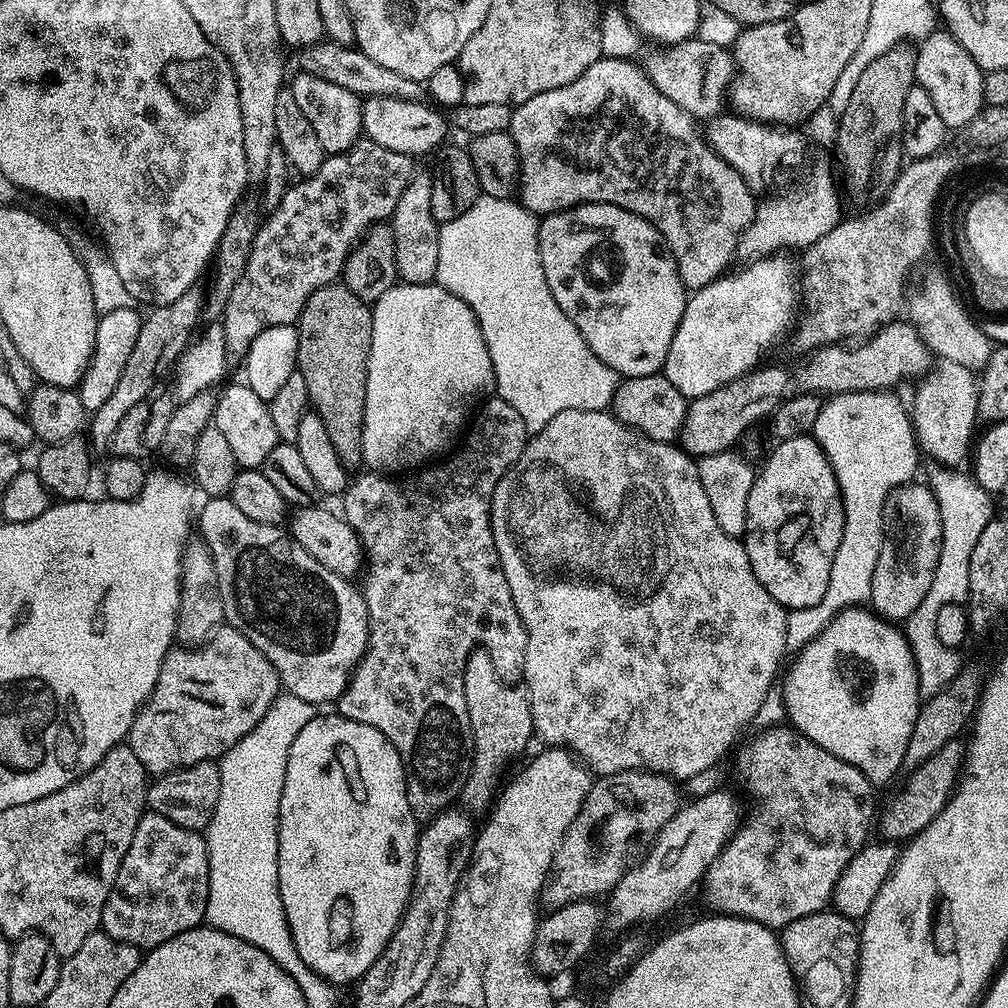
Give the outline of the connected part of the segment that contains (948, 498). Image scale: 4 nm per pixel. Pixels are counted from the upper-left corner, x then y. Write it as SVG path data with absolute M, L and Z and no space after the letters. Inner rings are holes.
M933 463L928 472L926 483L932 489L940 513L942 514L942 546L938 554L938 566L934 570L934 582L930 582L930 590L926 590L926 604L932 622L937 620L942 606L951 604L967 605L970 594L970 556L974 554L974 546L978 546L978 538L982 538L982 530L994 518L992 512L993 493L982 490L976 477L960 468L945 468L942 464Z

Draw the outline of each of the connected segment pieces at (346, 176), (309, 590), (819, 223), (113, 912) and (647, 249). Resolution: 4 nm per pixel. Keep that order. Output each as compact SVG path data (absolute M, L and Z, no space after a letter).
M361 138L344 152L325 155L322 166L318 166L314 175L297 179L297 184L295 181L288 187L282 202L267 213L256 232L246 270L242 270L242 278L238 278L238 286L234 286L230 292L230 302L226 302L224 307L224 337L233 357L244 357L250 342L254 342L262 330L270 330L270 326L296 324L310 294L341 279L344 263L364 239L368 229L391 221L394 206L398 206L398 198L402 198L402 190L406 190L412 181L412 164L413 157L386 150L386 146L378 146L372 140Z
M208 498L203 502L205 504L201 508L199 505L198 508L198 536L208 545L212 555L218 586L222 594L222 606L224 607L227 627L237 628L239 632L246 634L246 638L250 638L250 642L254 642L254 646L258 646L258 650L262 650L266 662L270 662L270 666L274 666L274 670L280 679L280 687L287 695L297 696L302 698L302 702L310 702L317 706L328 703L328 705L331 705L339 700L342 690L346 688L353 670L356 669L356 664L368 648L368 611L361 589L357 585L355 588L352 585L355 583L351 579L326 570L326 566L322 566L322 562L314 562L314 558L310 558L310 554L306 554L306 550L302 550L302 546L298 546L298 542L293 540L285 529L283 532L283 527L254 522L254 518L246 518L246 514L242 514L242 510L238 510L238 506L234 506L231 498Z
M816 168L801 182L797 192L784 192L769 200L761 199L756 205L756 213L750 226L740 236L739 255L748 256L746 258L749 261L754 261L792 250L788 248L808 248L818 242L822 234L830 234L830 230L834 230L834 226L840 223L840 196L842 200L837 181L836 184L832 181L832 176L826 169Z
M145 811L134 830L134 842L130 842L130 850L126 850L126 858L122 858L118 866L118 878L114 878L110 898L106 898L106 906L102 906L100 928L118 942L130 942L135 948L151 950L186 930L201 927L205 923L207 905L207 839L199 831L178 826L170 822L170 818L162 818L162 814Z
M579 204L576 208L568 208L565 212L553 212L552 215L540 220L538 246L542 258L542 270L546 274L550 294L554 294L554 302L558 302L558 306L562 306L566 318L570 318L570 322L574 322L574 326L578 326L582 338L586 338L586 346L590 346L590 350L594 350L594 354L598 354L598 358L602 362L606 362L606 366L613 368L617 377L631 378L633 376L657 375L666 362L670 342L674 342L674 330L678 330L678 322L682 322L684 307L689 298L689 293L678 274L676 259L669 252L660 231L650 222L646 222L646 218L642 218L630 210L622 210L613 204Z

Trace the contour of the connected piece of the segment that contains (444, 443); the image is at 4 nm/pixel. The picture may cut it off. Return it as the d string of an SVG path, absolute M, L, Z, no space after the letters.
M398 282L371 305L371 310L372 345L368 355L360 459L369 472L408 474L427 465L435 452L447 453L461 439L470 417L477 411L476 400L483 401L495 393L494 366L474 310L440 284Z

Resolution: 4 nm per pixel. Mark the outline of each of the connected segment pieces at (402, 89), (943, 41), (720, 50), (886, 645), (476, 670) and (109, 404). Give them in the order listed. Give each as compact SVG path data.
M321 42L303 49L299 56L299 71L309 72L318 78L326 78L326 82L334 82L334 86L342 86L361 98L389 96L399 100L423 101L426 96L425 81L405 78L403 74L394 74L394 70L386 70L386 66L378 66L374 58L370 58L355 46Z
M937 30L919 41L916 48L916 84L930 94L934 110L949 130L963 130L986 107L982 94L985 71L966 54L966 46L947 30Z
M693 38L683 40L681 44L671 45L667 50L656 51L660 52L654 53L649 58L648 64L646 63L646 71L650 82L654 82L654 86L658 86L658 90L662 90L662 94L666 94L666 98L670 98L670 102L682 106L682 110L686 110L700 122L707 122L725 111L734 79L734 61L728 48Z
M864 606L841 612L799 653L792 669L783 677L782 703L786 720L797 732L810 738L822 750L830 750L842 762L858 769L873 786L888 784L896 771L904 768L906 746L920 713L922 697L918 686L918 666L908 645L908 637L895 623L884 620Z
M481 647L475 648L466 658L464 693L472 731L472 772L458 800L469 813L484 814L498 796L504 763L514 759L527 746L528 739L533 739L532 703L527 687L506 684L497 677L490 654Z
M194 287L186 290L182 298L174 298L174 302L161 308L152 308L149 316L145 315L141 319L138 342L134 342L134 350L130 350L130 358L126 358L126 367L122 369L122 378L118 378L118 386L114 386L110 398L106 398L106 402L98 406L96 412L91 413L86 436L93 449L107 449L122 418L126 418L130 410L140 407L152 395L154 389L161 383L160 375L168 367L169 371L184 355L184 349L192 343L201 327L200 315L203 317L205 312L205 293L199 287Z

